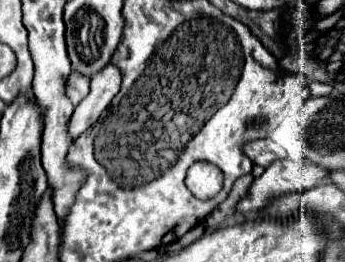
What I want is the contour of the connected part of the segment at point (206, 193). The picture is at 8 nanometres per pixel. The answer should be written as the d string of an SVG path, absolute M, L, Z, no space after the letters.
M198 161L188 169L186 185L196 197L214 197L222 189L224 173L206 161Z

